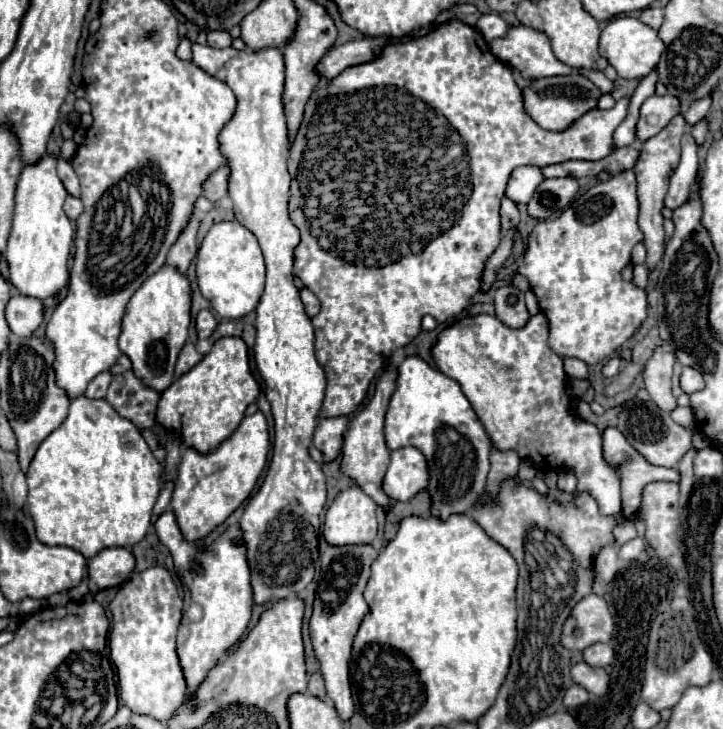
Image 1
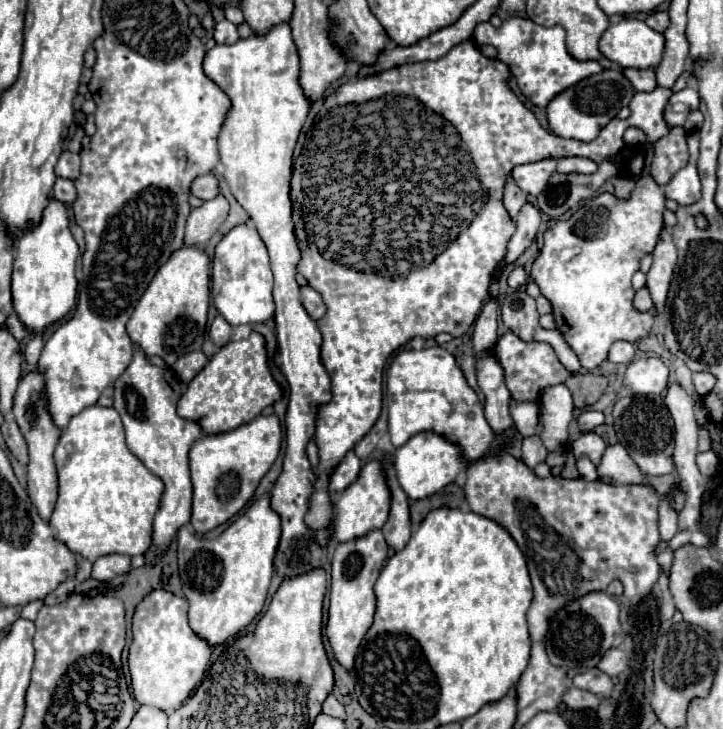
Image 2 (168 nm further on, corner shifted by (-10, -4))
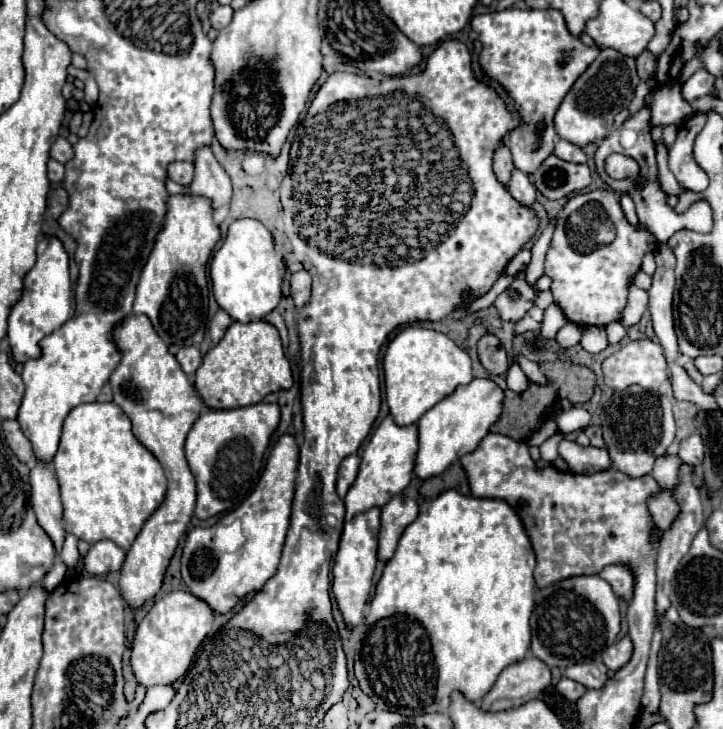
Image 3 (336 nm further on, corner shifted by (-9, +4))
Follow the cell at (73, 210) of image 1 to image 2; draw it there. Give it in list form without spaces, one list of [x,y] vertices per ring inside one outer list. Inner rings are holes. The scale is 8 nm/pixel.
[[[57,179],[55,187],[53,187],[53,195],[63,201],[65,205],[73,205],[73,201],[77,199],[77,191],[75,185],[69,179]]]

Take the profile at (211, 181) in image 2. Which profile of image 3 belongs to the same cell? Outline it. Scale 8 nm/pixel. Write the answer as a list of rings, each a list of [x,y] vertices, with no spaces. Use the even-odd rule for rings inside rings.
[[[174,161],[168,165],[166,169],[168,177],[180,185],[190,185],[192,177],[194,177],[194,165],[186,163],[186,161]]]

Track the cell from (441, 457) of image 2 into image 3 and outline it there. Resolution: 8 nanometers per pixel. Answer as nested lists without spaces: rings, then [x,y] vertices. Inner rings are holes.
[[[474,377],[468,385],[456,387],[448,397],[444,397],[438,405],[426,411],[418,421],[420,447],[416,455],[414,473],[420,479],[440,475],[462,455],[474,451],[482,441],[482,437],[490,431],[492,423],[496,423],[498,417],[502,415],[502,403],[504,403],[504,391],[492,379]]]

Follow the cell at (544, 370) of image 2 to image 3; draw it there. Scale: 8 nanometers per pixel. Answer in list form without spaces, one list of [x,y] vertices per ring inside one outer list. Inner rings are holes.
[[[552,303],[552,305],[544,311],[544,319],[542,319],[542,337],[554,339],[556,333],[558,333],[558,329],[562,329],[566,323],[568,323],[568,319],[566,319],[564,311],[562,311],[556,303]]]

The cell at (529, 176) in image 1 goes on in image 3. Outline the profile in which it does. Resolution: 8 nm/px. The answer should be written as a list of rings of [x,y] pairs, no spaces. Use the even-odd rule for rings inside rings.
[[[510,7],[496,13],[476,15],[470,25],[482,43],[480,67],[484,75],[504,87],[522,121],[508,133],[508,147],[512,151],[514,165],[526,175],[532,175],[554,151],[554,113],[574,81],[600,53],[600,47],[588,47],[574,37],[558,9],[540,11]]]

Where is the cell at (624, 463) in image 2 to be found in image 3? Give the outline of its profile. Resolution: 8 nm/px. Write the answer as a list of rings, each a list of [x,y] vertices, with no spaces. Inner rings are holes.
[[[568,439],[560,441],[558,455],[568,463],[568,469],[572,473],[596,473],[612,467],[606,449],[582,447],[576,441],[568,441]]]

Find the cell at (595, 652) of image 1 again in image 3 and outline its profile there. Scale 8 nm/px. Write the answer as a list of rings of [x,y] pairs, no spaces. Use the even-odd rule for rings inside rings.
[[[626,635],[624,639],[620,639],[618,643],[614,643],[612,647],[608,647],[604,651],[604,665],[610,669],[610,671],[618,671],[620,667],[624,667],[628,661],[630,661],[630,655],[634,651],[634,645],[630,641],[630,637]]]

